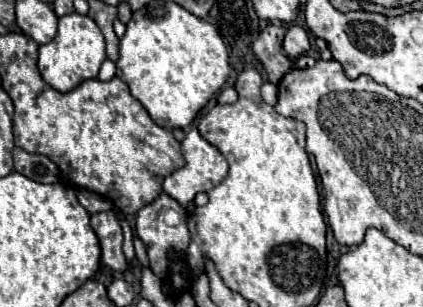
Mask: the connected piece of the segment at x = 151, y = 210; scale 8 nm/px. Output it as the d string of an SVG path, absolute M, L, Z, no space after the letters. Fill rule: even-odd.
M161 193L155 201L151 201L149 205L145 205L139 213L137 213L137 223L135 223L137 235L143 239L145 247L147 247L147 257L149 257L149 265L151 271L157 277L165 277L167 269L169 269L169 261L167 261L167 251L173 247L179 255L187 253L187 245L191 241L191 233L187 229L187 211L183 209L173 197L169 197L167 193Z

